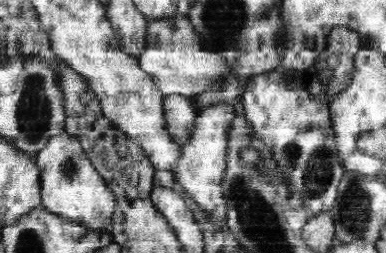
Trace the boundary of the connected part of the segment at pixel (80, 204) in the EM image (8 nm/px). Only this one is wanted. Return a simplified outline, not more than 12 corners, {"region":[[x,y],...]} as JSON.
{"region":[[73,137],[39,153],[42,208],[111,227],[115,194]]}

